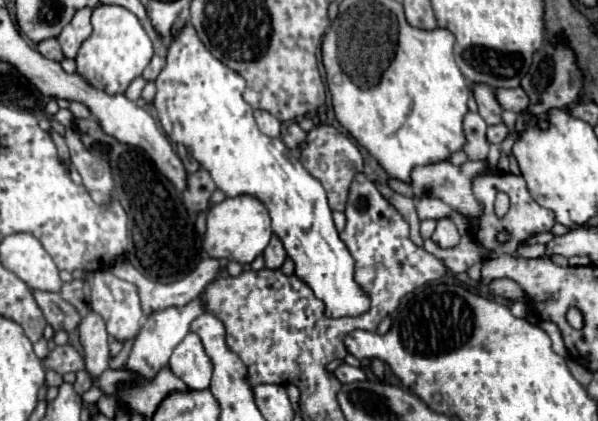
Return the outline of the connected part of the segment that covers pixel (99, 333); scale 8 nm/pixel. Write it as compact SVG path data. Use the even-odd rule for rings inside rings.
M88 312L88 316L82 318L78 332L80 332L80 342L84 346L84 352L86 352L86 370L98 376L102 368L108 368L108 360L110 360L106 322L102 320L100 314Z

